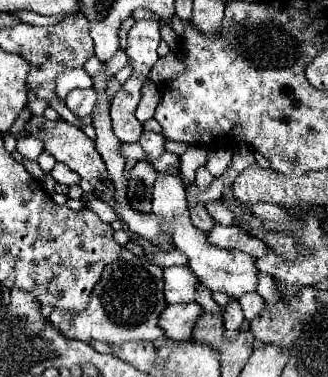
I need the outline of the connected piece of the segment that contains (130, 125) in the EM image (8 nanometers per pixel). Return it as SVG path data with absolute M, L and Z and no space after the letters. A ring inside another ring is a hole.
M131 77L123 83L123 87L115 93L111 101L111 121L113 121L113 133L123 141L123 143L137 143L143 127L135 119L135 109L141 99L141 87L149 77Z

